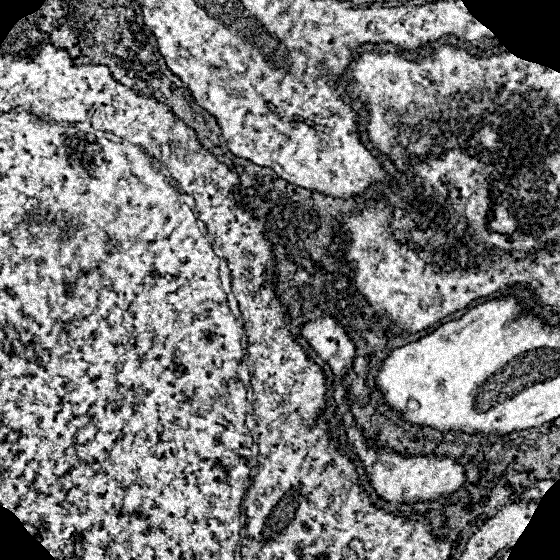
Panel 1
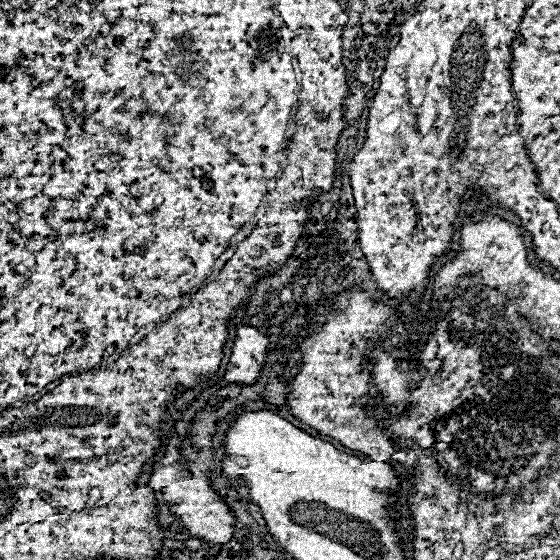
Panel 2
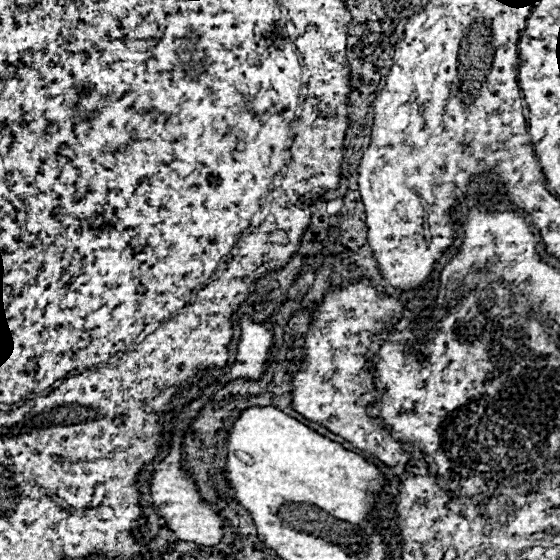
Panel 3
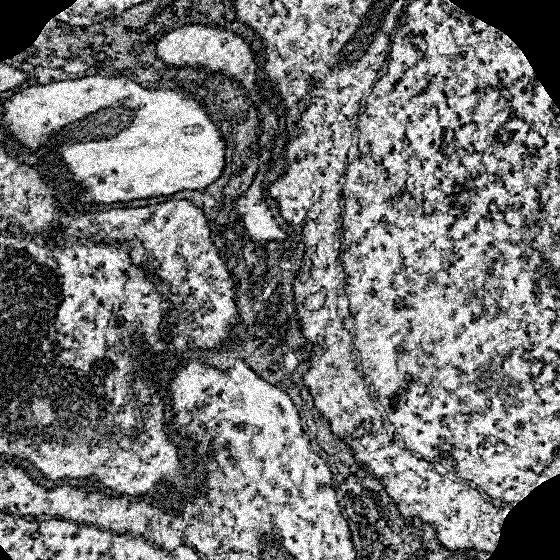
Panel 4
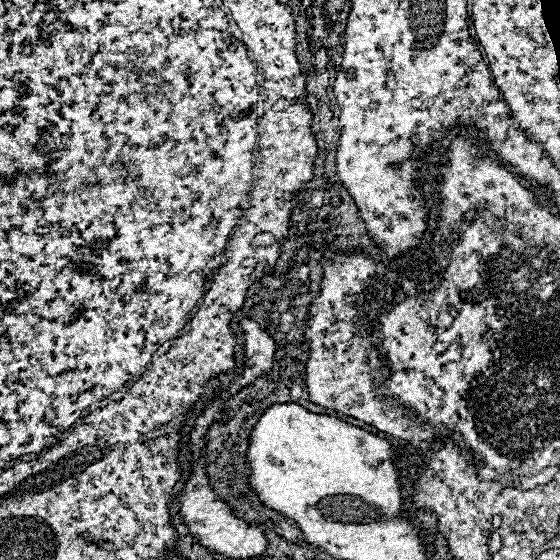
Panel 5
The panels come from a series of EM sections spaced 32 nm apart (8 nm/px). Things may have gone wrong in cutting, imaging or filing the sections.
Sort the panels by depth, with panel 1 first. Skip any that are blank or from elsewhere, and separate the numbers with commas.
1, 2, 3, 4, 5

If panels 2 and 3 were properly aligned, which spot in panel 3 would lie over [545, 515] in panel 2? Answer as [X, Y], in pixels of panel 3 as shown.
[537, 517]

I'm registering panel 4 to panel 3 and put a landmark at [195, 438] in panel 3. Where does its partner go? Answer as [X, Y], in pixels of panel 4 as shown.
[240, 114]

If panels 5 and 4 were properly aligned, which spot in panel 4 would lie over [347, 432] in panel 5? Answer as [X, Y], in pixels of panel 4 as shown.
[144, 189]

